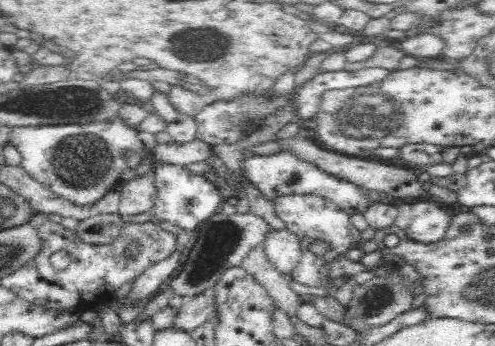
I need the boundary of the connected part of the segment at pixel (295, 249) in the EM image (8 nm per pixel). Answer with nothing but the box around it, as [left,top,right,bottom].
[263,229,302,274]

